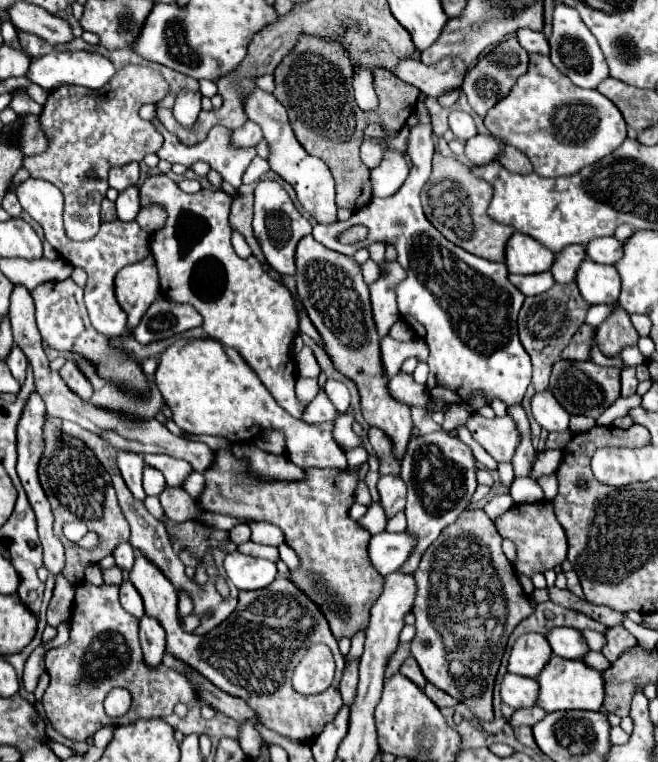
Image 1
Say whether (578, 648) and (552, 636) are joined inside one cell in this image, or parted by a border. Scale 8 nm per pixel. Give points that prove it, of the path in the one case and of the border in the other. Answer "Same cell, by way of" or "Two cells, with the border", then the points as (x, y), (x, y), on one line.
Same cell, by way of (557, 635)

